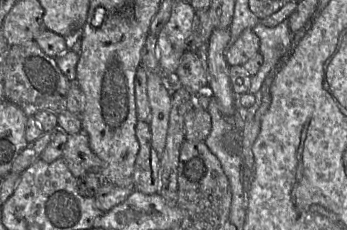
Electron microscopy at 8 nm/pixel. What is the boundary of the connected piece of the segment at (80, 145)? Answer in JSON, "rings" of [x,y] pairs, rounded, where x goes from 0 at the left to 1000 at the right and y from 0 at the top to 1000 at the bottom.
{"rings":[[[245,570],[196,591],[182,652],[182,696],[196,735],[225,778],[245,757],[288,752],[297,700],[262,652]]]}

